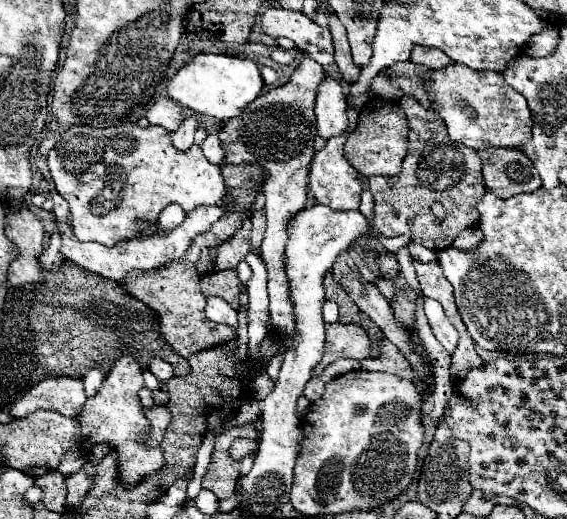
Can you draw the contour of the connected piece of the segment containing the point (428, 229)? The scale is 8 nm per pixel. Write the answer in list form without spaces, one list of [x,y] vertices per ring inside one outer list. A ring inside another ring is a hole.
[[[415,97],[399,99],[409,123],[409,151],[403,167],[395,177],[373,175],[369,189],[375,199],[375,227],[385,237],[409,235],[415,243],[441,251],[447,249],[459,231],[479,221],[477,201],[483,197],[485,185],[481,177],[481,159],[475,149],[467,149],[451,141],[443,119],[423,109]]]

